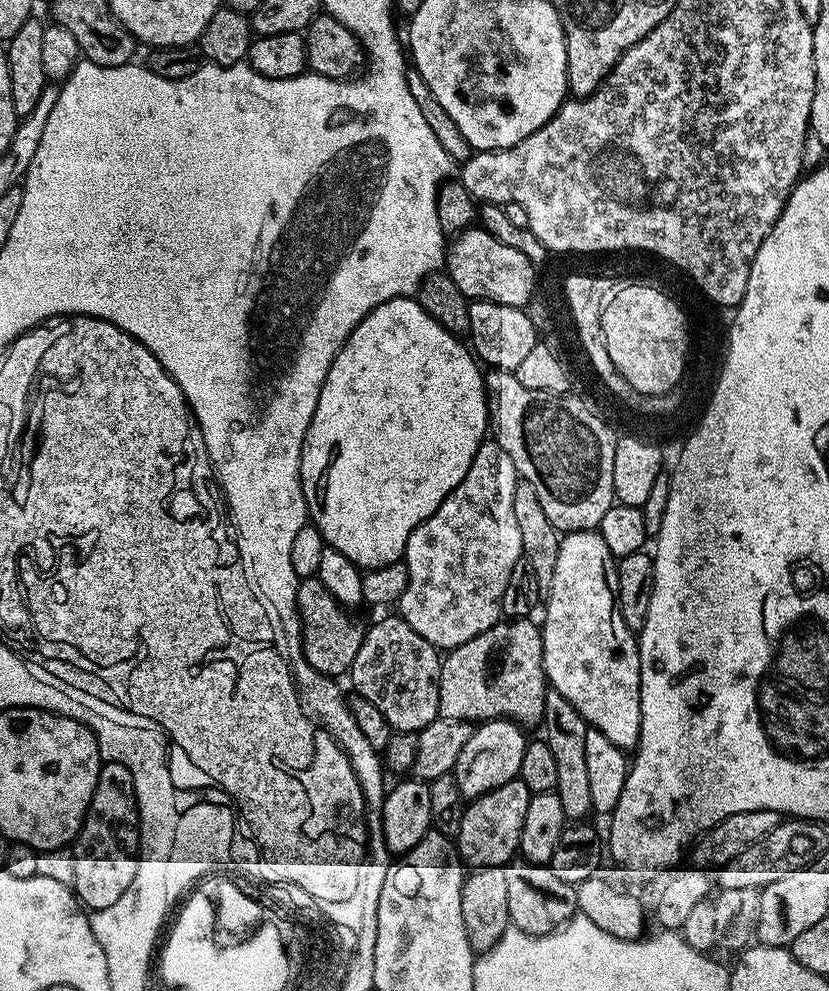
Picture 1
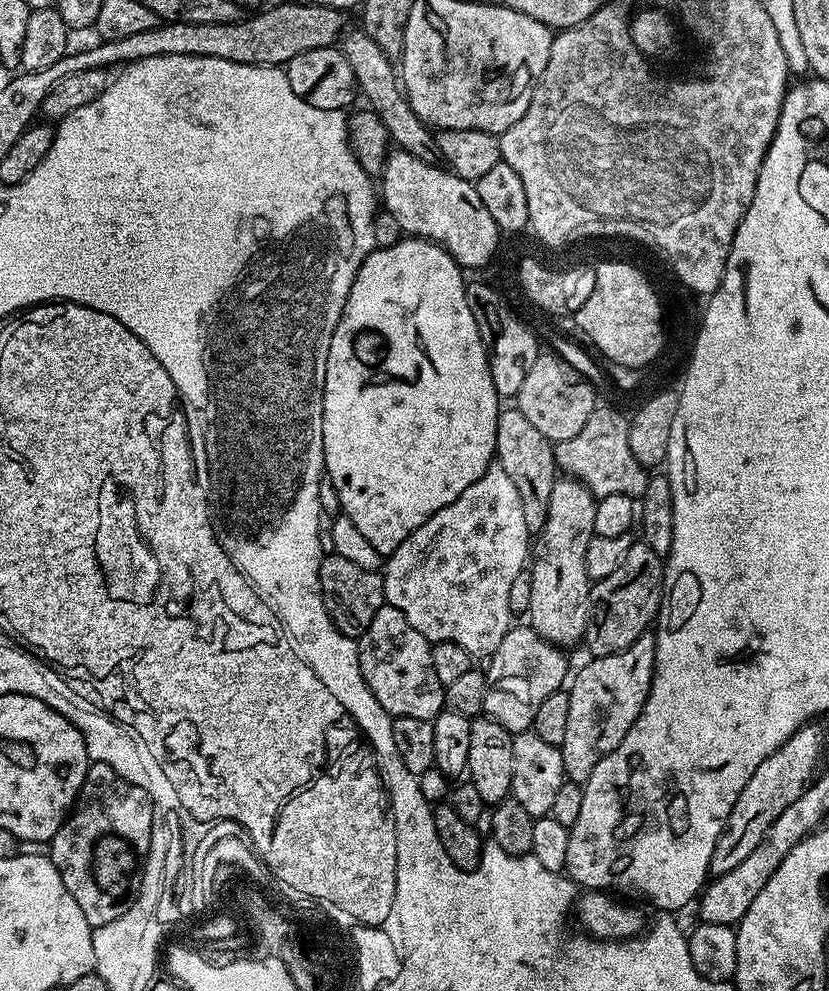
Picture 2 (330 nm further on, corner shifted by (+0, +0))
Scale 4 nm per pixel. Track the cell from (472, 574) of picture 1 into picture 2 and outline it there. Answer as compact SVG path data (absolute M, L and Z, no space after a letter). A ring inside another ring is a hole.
M493 462L488 465L482 478L478 478L478 482L466 486L466 490L462 490L462 494L458 494L458 498L454 498L450 506L442 506L438 514L422 522L422 526L418 526L418 530L410 533L383 561L384 602L394 606L394 610L402 610L406 622L410 622L410 626L414 626L414 630L418 630L418 634L422 634L432 644L454 642L462 646L462 650L466 650L474 658L480 658L480 656L488 658L494 650L498 650L498 646L502 646L502 638L506 638L509 628L513 627L514 614L510 610L510 585L514 583L514 578L518 578L520 572L525 571L529 560L530 533L526 526L526 518L522 514L522 498L518 498L518 490L514 487L514 482L510 482L506 470L502 470L499 464Z

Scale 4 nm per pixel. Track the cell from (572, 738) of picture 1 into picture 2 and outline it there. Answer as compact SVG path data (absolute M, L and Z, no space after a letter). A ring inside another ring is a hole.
M575 478L557 479L554 490L550 490L550 510L546 510L546 522L542 530L535 533L534 547L530 552L530 606L526 613L527 623L544 640L549 640L561 650L579 645L584 638L588 621L588 567L586 550L594 535L594 510L597 497L586 485Z

